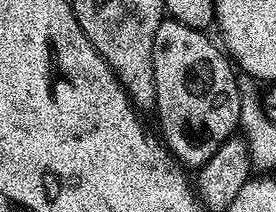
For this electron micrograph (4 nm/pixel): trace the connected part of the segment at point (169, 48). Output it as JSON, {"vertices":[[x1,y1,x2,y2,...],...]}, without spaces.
{"vertices":[[171,18,162,21,158,26,158,34,154,34,154,116,160,119,158,132,163,143,168,145,169,152,188,170,199,170,208,161,210,154,222,146,222,142,237,135,240,126,242,89,236,85,237,73,221,45,215,39,212,41,208,35,207,31,191,28]]}

